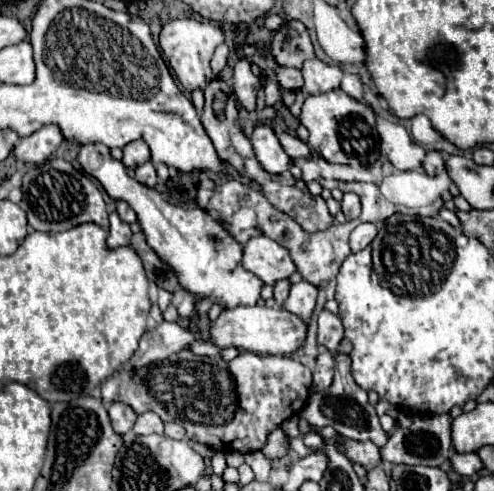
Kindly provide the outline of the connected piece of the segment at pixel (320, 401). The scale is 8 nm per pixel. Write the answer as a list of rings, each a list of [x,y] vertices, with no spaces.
[[[338,355],[336,357],[336,371],[334,371],[334,383],[330,389],[312,393],[308,399],[308,405],[300,411],[300,417],[308,421],[314,427],[334,427],[338,433],[356,439],[356,441],[372,441],[374,445],[382,447],[388,441],[388,433],[380,427],[378,415],[374,407],[368,403],[366,391],[358,387],[350,375],[350,357],[348,355]]]

